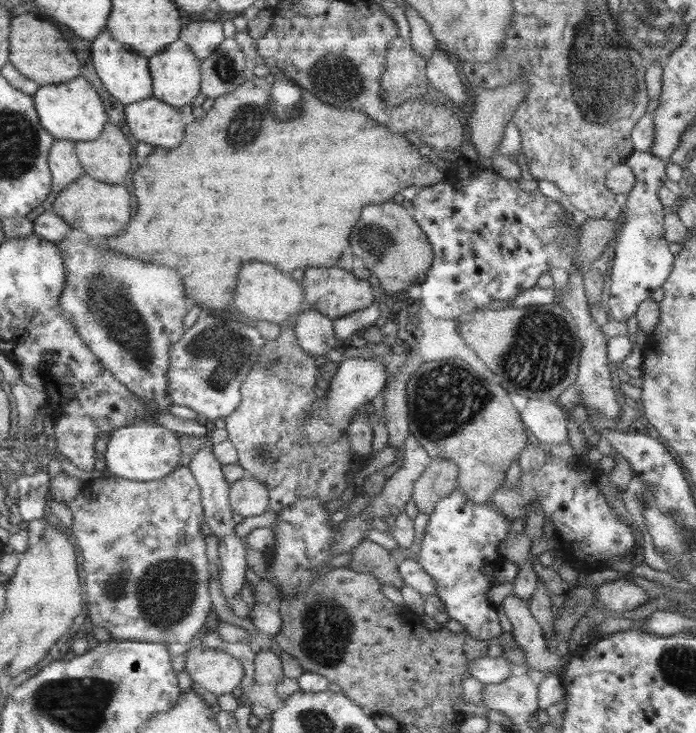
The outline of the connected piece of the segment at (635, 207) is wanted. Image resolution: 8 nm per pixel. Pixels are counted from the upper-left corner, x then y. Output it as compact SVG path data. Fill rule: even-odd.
M634 150L625 163L633 170L636 182L627 194L626 212L618 223L618 244L611 268L609 316L618 322L627 322L636 314L640 303L650 298L652 293L666 282L675 258L665 240L663 222L667 210L658 199L658 190L664 186L667 179L667 162L648 151Z

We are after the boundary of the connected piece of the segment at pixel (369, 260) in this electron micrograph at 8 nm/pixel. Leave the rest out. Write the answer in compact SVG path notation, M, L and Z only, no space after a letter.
M393 200L381 205L368 205L363 210L363 217L354 228L352 234L352 244L354 244L354 254L364 260L365 266L374 271L380 278L382 288L390 295L396 292L410 290L410 286L421 285L427 281L430 269L434 266L435 248L432 246L429 237L424 233L413 213L408 212L408 208L402 204L397 204Z

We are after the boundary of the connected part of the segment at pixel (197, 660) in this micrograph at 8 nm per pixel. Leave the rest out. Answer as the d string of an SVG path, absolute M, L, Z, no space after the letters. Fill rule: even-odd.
M201 644L193 646L187 653L186 669L198 686L218 696L242 687L247 673L242 660L232 656L230 651Z

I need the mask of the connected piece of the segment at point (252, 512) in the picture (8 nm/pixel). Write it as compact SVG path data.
M257 479L240 480L233 484L231 502L234 511L244 517L260 516L270 511L271 492Z

